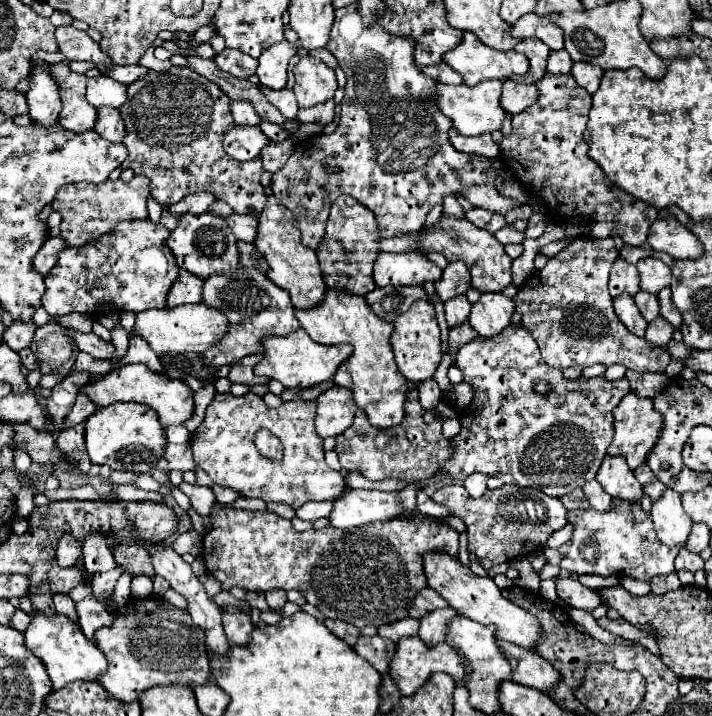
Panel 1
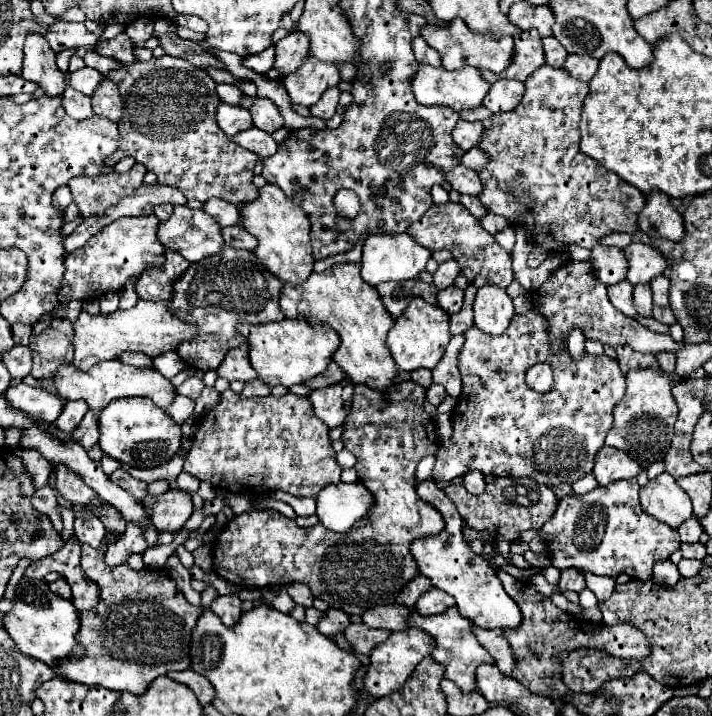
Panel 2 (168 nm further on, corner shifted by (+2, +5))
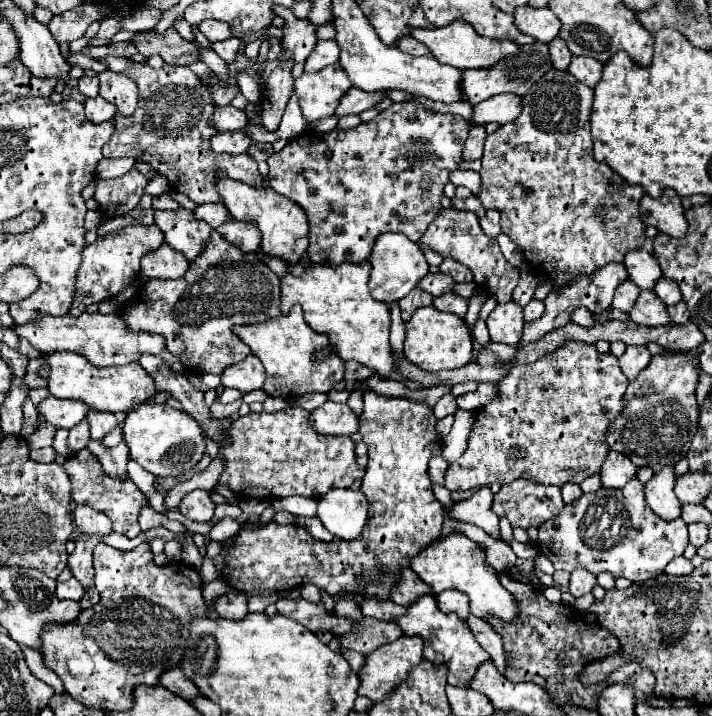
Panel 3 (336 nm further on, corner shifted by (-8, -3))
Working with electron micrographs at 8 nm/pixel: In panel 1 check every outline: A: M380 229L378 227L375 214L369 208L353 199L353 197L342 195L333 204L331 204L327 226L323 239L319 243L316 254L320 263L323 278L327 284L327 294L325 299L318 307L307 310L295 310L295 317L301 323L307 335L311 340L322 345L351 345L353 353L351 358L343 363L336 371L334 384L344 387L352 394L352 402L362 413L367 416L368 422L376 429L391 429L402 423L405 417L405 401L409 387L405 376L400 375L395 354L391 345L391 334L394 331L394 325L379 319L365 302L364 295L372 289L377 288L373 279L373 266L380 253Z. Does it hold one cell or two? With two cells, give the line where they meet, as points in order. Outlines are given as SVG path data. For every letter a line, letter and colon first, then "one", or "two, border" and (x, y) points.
A: two, border (328, 288), (335, 288), (345, 293), (363, 297)

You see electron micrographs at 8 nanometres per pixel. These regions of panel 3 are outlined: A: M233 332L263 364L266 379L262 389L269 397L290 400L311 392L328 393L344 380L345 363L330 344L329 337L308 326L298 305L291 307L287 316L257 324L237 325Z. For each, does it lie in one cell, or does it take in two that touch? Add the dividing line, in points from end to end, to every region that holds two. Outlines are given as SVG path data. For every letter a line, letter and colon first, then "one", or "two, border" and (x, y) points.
A: one

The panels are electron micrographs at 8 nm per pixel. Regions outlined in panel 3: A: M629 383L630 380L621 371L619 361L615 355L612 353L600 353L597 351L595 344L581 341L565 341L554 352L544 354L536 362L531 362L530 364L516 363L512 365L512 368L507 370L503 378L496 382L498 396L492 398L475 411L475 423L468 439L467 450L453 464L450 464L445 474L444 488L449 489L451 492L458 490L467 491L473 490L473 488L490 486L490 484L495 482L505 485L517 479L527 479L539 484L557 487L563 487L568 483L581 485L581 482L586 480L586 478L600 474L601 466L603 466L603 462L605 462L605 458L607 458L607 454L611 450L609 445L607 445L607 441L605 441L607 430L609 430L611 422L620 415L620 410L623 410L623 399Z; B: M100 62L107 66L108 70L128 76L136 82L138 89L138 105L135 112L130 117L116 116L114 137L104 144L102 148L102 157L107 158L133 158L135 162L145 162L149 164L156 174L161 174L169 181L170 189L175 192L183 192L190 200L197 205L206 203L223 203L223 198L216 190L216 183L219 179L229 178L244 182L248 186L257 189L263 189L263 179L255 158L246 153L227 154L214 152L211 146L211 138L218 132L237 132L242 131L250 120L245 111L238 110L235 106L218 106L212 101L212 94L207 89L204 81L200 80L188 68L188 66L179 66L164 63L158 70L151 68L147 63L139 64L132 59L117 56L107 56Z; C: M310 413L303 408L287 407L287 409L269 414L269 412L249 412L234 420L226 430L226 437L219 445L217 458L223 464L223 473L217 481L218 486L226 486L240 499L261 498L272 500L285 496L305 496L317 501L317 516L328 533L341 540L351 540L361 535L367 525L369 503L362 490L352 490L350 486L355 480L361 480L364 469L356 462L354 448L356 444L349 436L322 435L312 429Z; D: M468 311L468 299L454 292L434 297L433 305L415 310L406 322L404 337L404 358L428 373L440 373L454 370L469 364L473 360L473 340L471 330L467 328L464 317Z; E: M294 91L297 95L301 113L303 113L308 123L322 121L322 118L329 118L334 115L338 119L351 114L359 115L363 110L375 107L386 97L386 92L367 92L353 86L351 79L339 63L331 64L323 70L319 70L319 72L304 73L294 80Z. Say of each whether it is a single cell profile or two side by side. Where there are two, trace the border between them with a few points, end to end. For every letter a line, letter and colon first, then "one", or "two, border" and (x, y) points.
A: one
B: two, border (216, 106), (211, 112), (210, 122), (218, 131)
C: two, border (349, 488), (331, 489), (315, 498)
D: two, border (432, 306), (442, 311), (452, 312), (463, 318)
E: two, border (352, 85), (341, 97), (334, 110), (334, 114)

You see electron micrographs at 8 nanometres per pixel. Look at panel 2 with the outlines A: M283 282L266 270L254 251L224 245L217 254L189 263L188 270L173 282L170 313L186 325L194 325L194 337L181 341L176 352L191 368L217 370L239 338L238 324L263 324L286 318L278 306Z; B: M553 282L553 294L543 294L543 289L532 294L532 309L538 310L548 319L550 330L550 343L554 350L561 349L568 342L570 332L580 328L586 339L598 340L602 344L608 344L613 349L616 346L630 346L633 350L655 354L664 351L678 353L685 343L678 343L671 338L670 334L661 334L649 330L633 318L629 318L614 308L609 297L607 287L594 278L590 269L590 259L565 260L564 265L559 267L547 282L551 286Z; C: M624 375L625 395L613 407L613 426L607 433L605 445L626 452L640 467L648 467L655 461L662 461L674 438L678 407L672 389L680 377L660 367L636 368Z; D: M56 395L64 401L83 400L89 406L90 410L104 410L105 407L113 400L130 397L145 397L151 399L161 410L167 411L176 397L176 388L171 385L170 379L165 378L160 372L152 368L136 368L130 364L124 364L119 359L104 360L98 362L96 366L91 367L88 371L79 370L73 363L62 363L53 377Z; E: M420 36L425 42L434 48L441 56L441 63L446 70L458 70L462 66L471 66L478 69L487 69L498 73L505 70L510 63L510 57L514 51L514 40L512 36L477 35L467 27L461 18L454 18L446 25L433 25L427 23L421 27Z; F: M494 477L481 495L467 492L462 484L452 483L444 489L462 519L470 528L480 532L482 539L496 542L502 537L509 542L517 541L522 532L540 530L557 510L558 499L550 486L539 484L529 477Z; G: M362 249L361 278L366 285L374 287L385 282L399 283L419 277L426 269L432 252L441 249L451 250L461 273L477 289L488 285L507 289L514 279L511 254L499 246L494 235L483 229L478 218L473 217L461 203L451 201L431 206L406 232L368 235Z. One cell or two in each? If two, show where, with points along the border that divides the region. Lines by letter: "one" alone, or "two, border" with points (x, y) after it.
A: one
B: one
C: one
D: one
E: one
F: one
G: two, border (405, 232), (418, 243), (431, 253)

